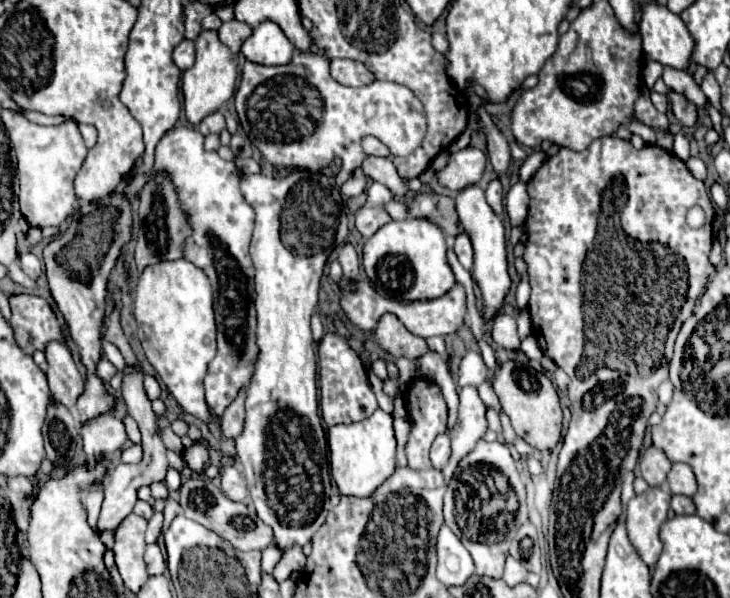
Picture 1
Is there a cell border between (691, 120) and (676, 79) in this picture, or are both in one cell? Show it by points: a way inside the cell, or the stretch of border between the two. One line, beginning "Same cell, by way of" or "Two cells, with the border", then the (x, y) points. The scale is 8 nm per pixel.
Two cells, with the border (668, 89), (675, 90), (675, 92), (684, 94), (691, 102), (694, 102), (694, 105), (697, 105), (701, 110)

